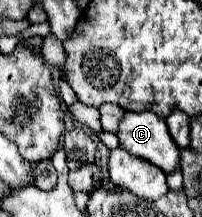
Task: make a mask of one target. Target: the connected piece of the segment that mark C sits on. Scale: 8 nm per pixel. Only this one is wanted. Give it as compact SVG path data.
M126 111L116 135L120 139L120 147L124 147L130 155L148 159L166 173L178 169L180 149L172 143L166 121L152 115L152 111Z

